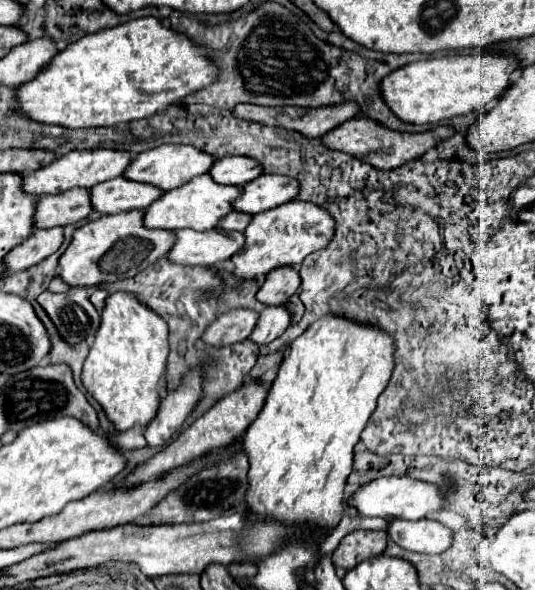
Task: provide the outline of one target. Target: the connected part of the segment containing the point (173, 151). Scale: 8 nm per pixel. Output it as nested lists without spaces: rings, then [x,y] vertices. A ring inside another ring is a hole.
[[[166,145],[166,147],[156,147],[156,149],[150,149],[150,151],[138,153],[130,161],[130,165],[122,173],[122,177],[130,179],[130,181],[138,181],[138,183],[150,183],[150,185],[154,185],[162,191],[170,191],[170,189],[190,181],[192,177],[206,173],[212,163],[214,163],[212,155],[198,151],[192,145]]]

